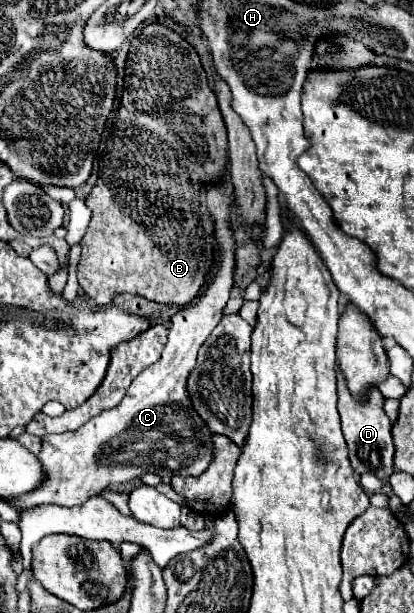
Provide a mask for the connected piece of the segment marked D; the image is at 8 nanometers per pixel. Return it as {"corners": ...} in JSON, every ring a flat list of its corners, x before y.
{"corners":[[337,373,337,393,339,393,339,415,341,415,341,429,349,447,349,461,351,467,357,475,363,473,371,473,377,475,379,479,389,479,395,473,395,465,393,465,393,457,395,457,395,443,393,443,393,423,389,421,389,417,383,411,383,401,385,397,379,393,379,389,371,389,369,391,369,401,365,405,353,401,349,389,345,387,345,379,341,377,341,373]]}

